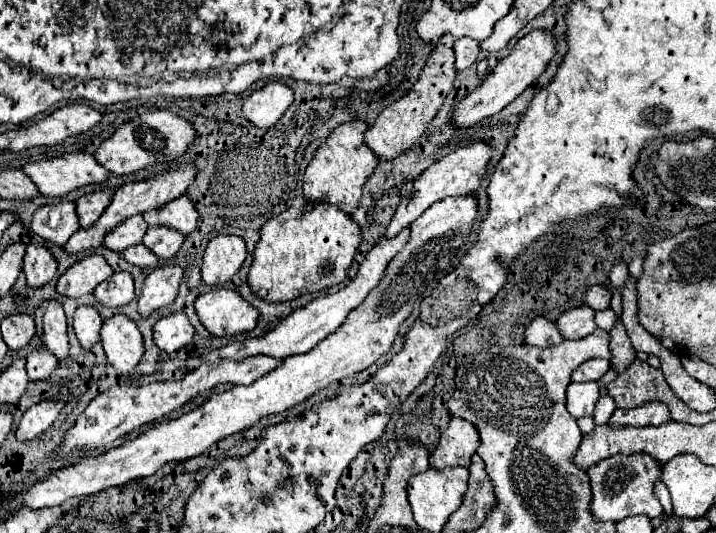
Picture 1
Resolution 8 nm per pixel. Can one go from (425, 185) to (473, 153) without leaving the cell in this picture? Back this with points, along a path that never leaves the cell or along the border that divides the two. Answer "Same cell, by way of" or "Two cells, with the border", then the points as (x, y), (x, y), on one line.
Same cell, by way of (447, 165)

